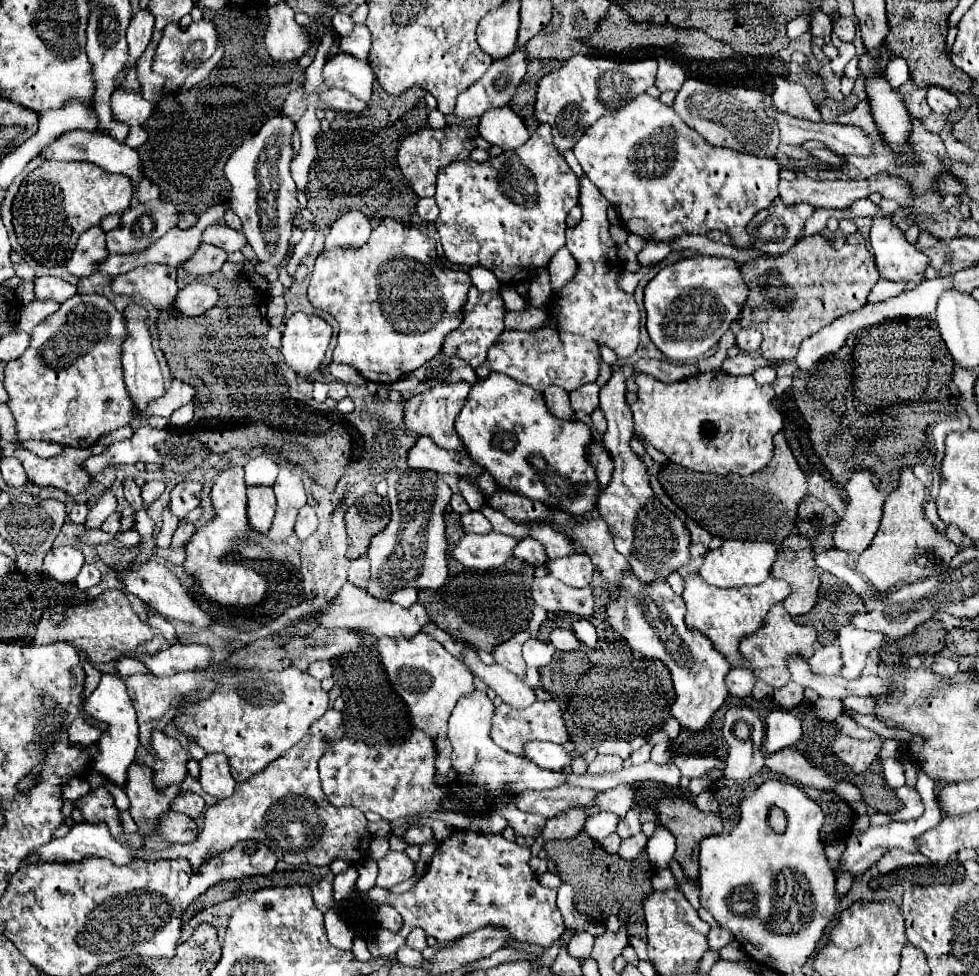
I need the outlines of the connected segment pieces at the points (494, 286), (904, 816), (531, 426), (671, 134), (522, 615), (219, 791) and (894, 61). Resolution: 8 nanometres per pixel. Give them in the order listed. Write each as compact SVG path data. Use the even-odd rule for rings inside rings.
M481 266L469 268L469 276L471 276L471 280L473 280L473 286L475 286L477 290L483 290L483 292L487 292L487 290L497 292L499 286L501 286L499 280L495 278L495 274L489 272L487 268L481 268Z
M899 788L897 798L903 802L903 808L895 814L891 814L893 822L905 822L905 820L915 820L923 814L923 802L913 788Z
M491 372L491 376L479 380L471 388L455 428L463 438L463 444L467 446L471 460L479 464L483 470L487 470L503 490L521 494L529 500L545 502L551 508L559 508L575 518L583 518L593 510L597 510L597 498L601 490L599 490L597 472L587 458L587 452L593 442L593 434L589 426L581 420L561 420L553 416L541 392L523 386L511 380L509 376Z
M639 94L625 108L599 118L581 136L573 154L587 178L619 210L621 224L631 234L655 242L671 242L683 234L707 236L711 230L721 230L733 238L734 246L753 248L746 231L747 224L755 212L769 208L779 194L777 182L781 168L773 158L759 158L731 148L709 146L695 130L679 120L671 106L665 106L649 94Z
M451 558L447 582L439 590L419 590L419 604L427 608L427 614L441 630L473 644L477 650L491 652L495 644L503 644L529 626L535 606L531 598L533 570L531 564L517 558L499 566L499 570L487 572L469 570Z
M207 754L201 762L201 774L199 774L199 782L201 788L211 794L211 796L219 796L219 798L227 798L233 794L235 790L235 780L231 776L231 766L227 756L223 754Z
M893 56L887 66L881 70L881 76L891 84L891 88L901 88L907 80L909 80L909 68L907 68L907 62L903 58L897 58Z

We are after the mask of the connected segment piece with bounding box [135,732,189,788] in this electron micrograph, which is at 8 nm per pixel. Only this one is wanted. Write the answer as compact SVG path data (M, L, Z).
M153 732L153 754L139 746L135 760L143 766L155 770L155 786L165 788L171 784L179 784L187 774L187 750L179 744L179 740L165 736L163 732Z

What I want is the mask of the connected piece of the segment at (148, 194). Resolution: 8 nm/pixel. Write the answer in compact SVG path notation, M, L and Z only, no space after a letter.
M141 180L137 184L137 200L139 202L149 202L153 198L159 198L159 188L155 188L155 184L151 184L149 180Z

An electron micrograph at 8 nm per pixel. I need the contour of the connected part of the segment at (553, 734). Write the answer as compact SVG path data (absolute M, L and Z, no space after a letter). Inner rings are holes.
M549 700L549 702L535 702L525 710L515 710L507 704L501 704L499 708L495 708L491 738L503 750L507 750L511 754L523 754L523 744L529 740L547 740L547 742L555 742L555 744L565 744L569 740L569 734L565 730L565 722L561 718L559 704L555 700Z

